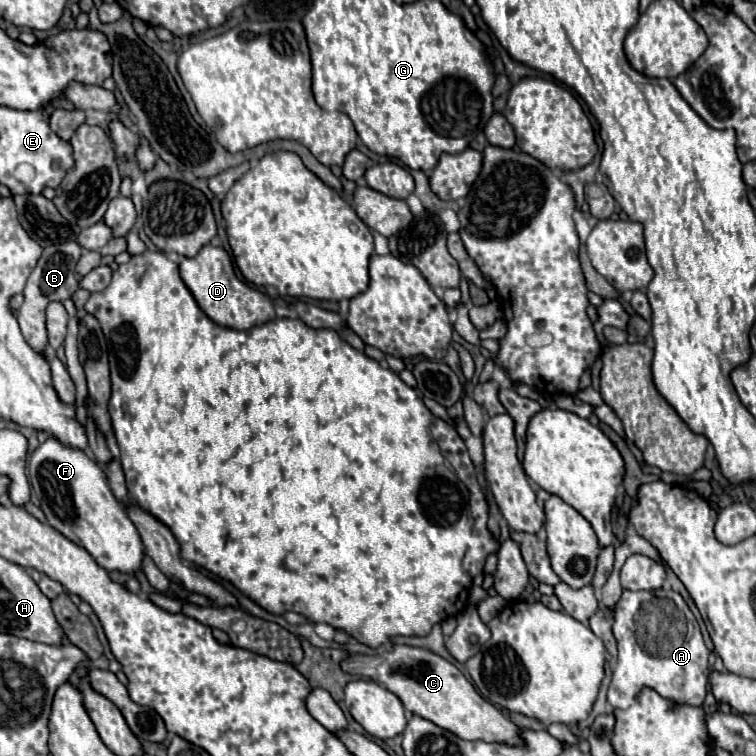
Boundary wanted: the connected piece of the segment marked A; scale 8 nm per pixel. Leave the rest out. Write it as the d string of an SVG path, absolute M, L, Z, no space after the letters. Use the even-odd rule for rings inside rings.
M663 588L649 592L623 590L615 608L613 636L619 646L617 666L607 692L607 702L613 708L627 710L635 704L643 688L659 692L659 696L671 700L675 706L703 706L709 650L703 642L697 620L679 594Z

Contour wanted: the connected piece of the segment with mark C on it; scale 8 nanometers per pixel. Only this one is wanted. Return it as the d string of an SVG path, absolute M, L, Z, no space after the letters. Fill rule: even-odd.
M395 646L391 652L385 652L385 658L381 654L375 656L353 654L353 662L345 660L341 662L341 668L349 674L367 676L379 682L389 692L399 696L399 700L407 710L425 720L431 720L439 728L447 728L461 740L483 740L511 746L525 744L521 728L515 722L511 722L499 708L483 700L457 666L453 666L451 662L447 662L445 658L437 656L431 650L413 646Z

